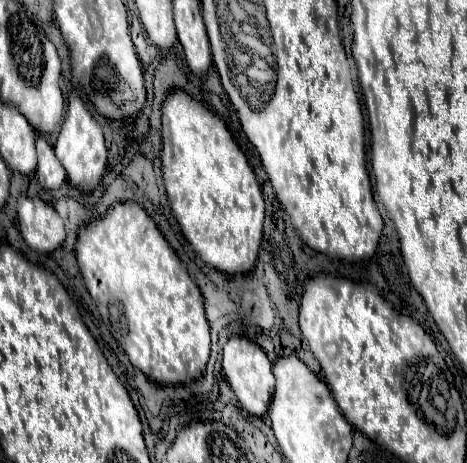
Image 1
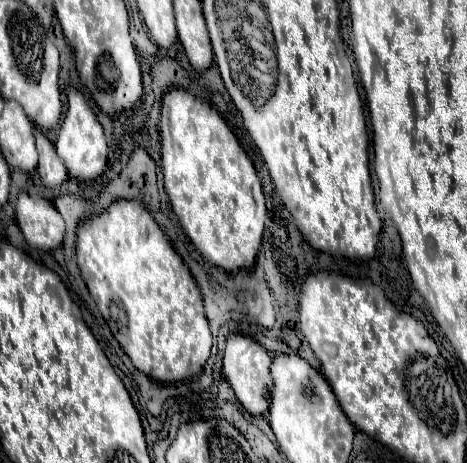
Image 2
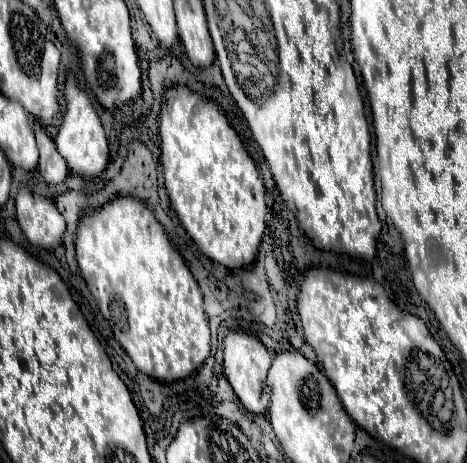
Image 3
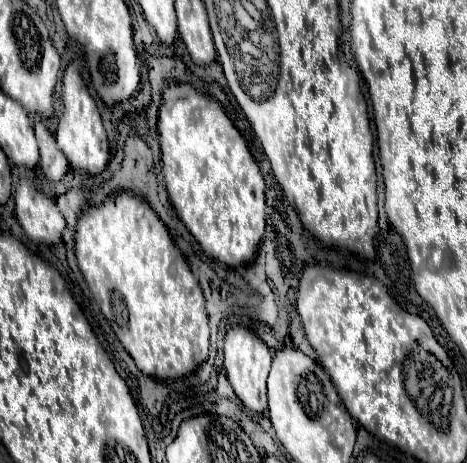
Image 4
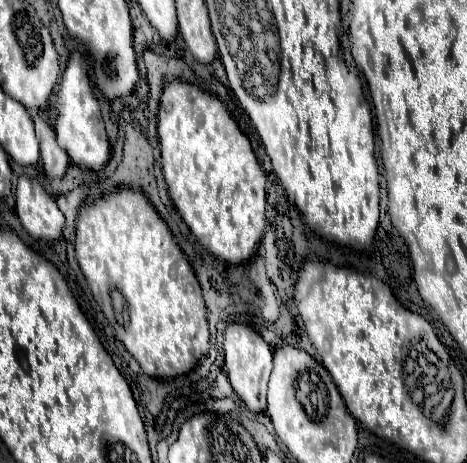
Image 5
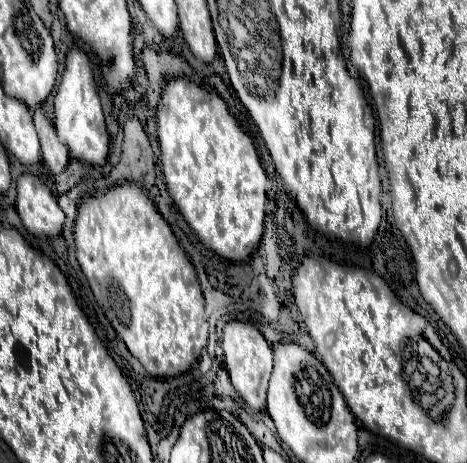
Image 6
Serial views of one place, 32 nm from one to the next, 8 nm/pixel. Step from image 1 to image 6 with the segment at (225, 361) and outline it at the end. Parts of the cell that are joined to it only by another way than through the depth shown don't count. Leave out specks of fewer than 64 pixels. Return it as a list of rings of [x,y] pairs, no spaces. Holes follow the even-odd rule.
[[[228,322],[224,326],[222,350],[224,350],[224,366],[228,370],[234,390],[242,396],[242,400],[252,410],[258,410],[258,412],[264,410],[268,378],[272,372],[272,346],[264,340],[264,336],[256,330],[256,326],[244,324],[244,322]]]

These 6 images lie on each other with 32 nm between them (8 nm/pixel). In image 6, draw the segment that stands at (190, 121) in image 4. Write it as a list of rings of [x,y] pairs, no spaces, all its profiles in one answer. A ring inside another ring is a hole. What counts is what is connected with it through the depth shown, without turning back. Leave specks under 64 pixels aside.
[[[176,78],[164,86],[158,106],[158,142],[160,162],[166,178],[168,194],[178,206],[184,220],[190,224],[198,240],[230,262],[244,262],[252,256],[264,232],[266,214],[266,172],[258,160],[252,138],[242,132],[238,122],[230,116],[224,100],[216,92],[206,92],[198,84]]]

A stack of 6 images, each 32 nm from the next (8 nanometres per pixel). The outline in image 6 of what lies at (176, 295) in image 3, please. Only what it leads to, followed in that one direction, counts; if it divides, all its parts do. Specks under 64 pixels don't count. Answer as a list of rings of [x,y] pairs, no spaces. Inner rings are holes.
[[[124,182],[116,188],[100,192],[98,196],[84,198],[80,202],[74,226],[74,244],[78,264],[88,278],[92,292],[96,294],[96,288],[102,290],[106,318],[130,354],[140,360],[144,370],[156,378],[170,378],[190,370],[190,366],[208,346],[204,298],[194,266],[148,194],[132,182]]]

